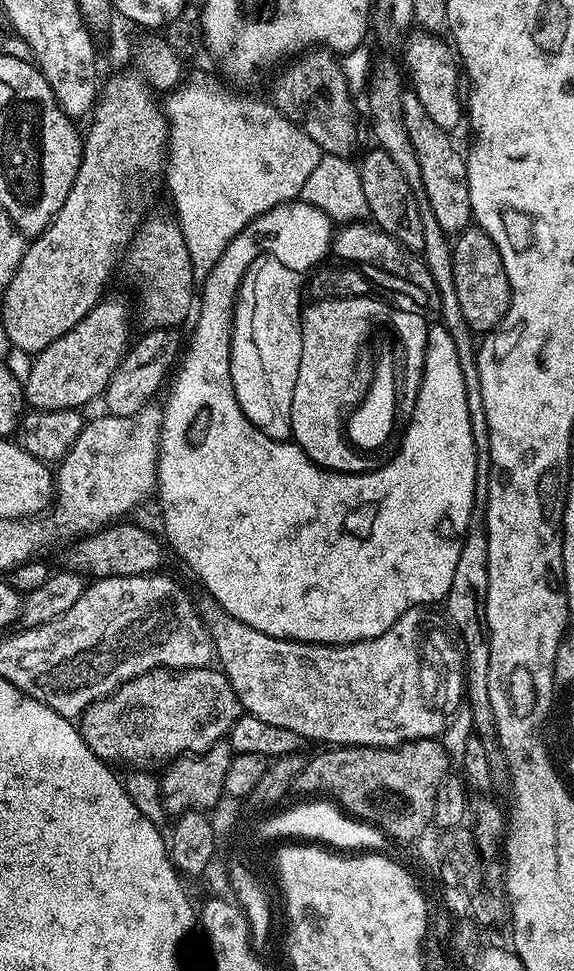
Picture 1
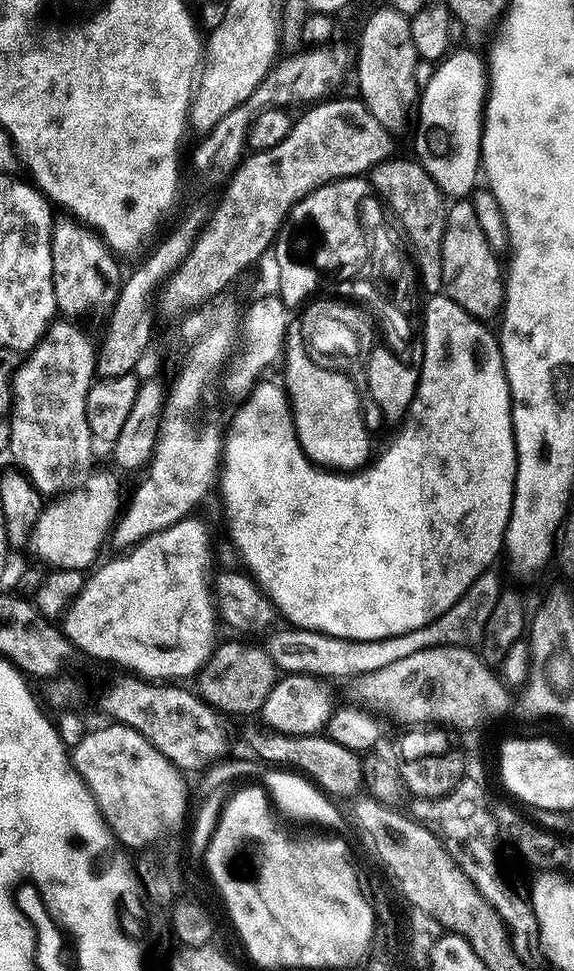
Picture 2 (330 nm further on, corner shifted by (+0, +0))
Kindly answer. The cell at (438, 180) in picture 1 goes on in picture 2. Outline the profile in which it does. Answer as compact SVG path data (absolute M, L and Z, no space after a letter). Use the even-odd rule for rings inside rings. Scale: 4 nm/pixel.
M380 6L369 14L368 21L360 32L360 53L356 56L356 80L360 83L359 99L363 100L370 114L374 114L378 122L382 122L384 129L393 134L399 134L407 124L409 127L418 104L416 47L414 38L410 38L410 20L404 24L409 17L400 20L402 13L396 16L398 11L391 7L389 12L385 12Z

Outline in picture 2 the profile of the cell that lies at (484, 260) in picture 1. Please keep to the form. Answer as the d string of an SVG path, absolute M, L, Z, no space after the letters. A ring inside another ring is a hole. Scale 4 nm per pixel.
M471 199L452 200L446 214L446 234L442 234L443 295L458 302L462 310L477 320L488 322L504 307L505 279L501 257L492 249L482 225L478 223Z

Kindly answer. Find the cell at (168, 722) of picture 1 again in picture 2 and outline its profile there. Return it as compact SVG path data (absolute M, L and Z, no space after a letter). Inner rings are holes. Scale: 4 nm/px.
M232 640L229 644L217 643L212 656L201 666L195 677L195 691L201 700L221 714L248 716L259 713L266 702L266 694L274 687L278 679L276 663L270 658L267 647L256 644L239 644Z

